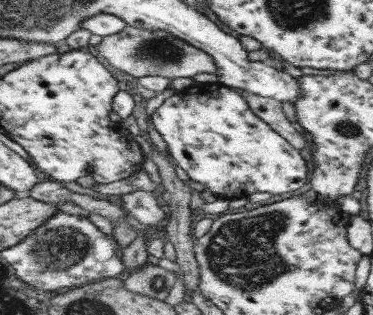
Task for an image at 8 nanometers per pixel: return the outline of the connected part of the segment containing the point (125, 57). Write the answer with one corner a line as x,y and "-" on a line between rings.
140,24
128,25
124,31
103,37
94,48
107,62
136,79
145,76
168,76
168,78
194,78
204,72
218,74
213,56
188,41
168,33
166,29
146,30

